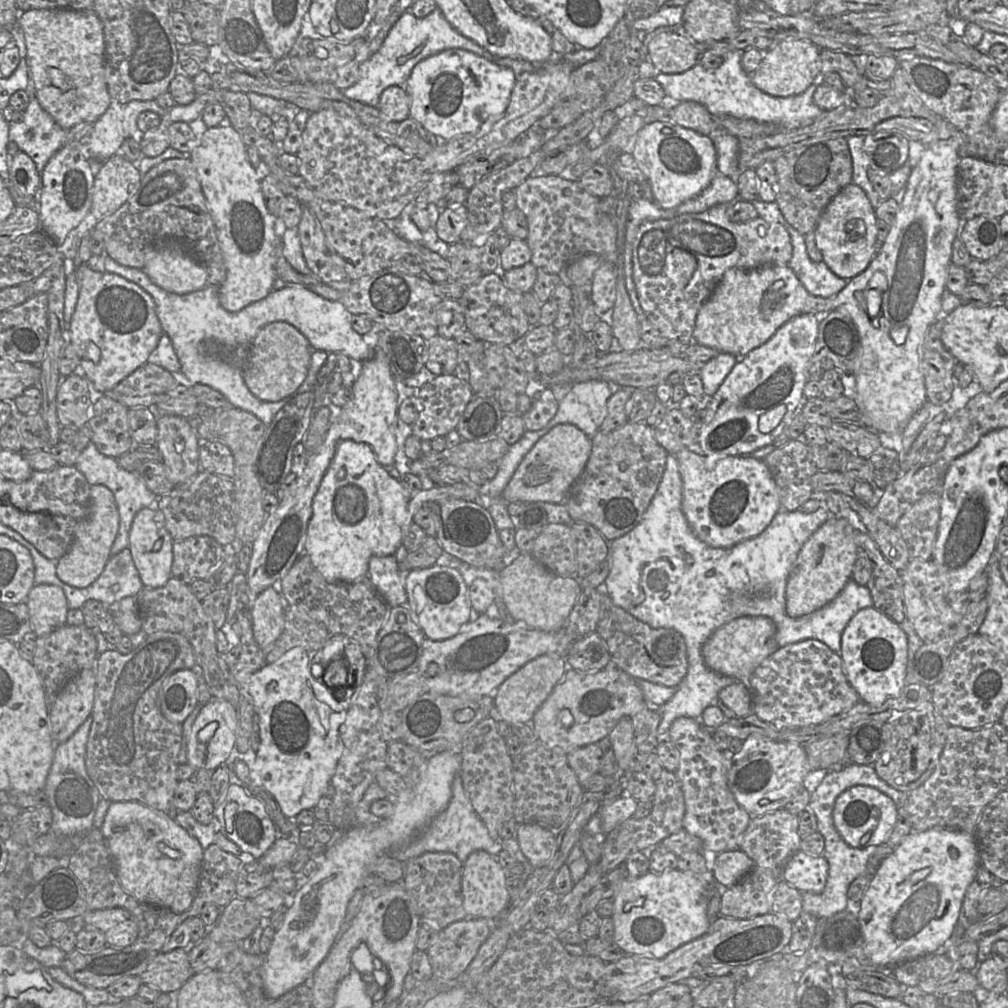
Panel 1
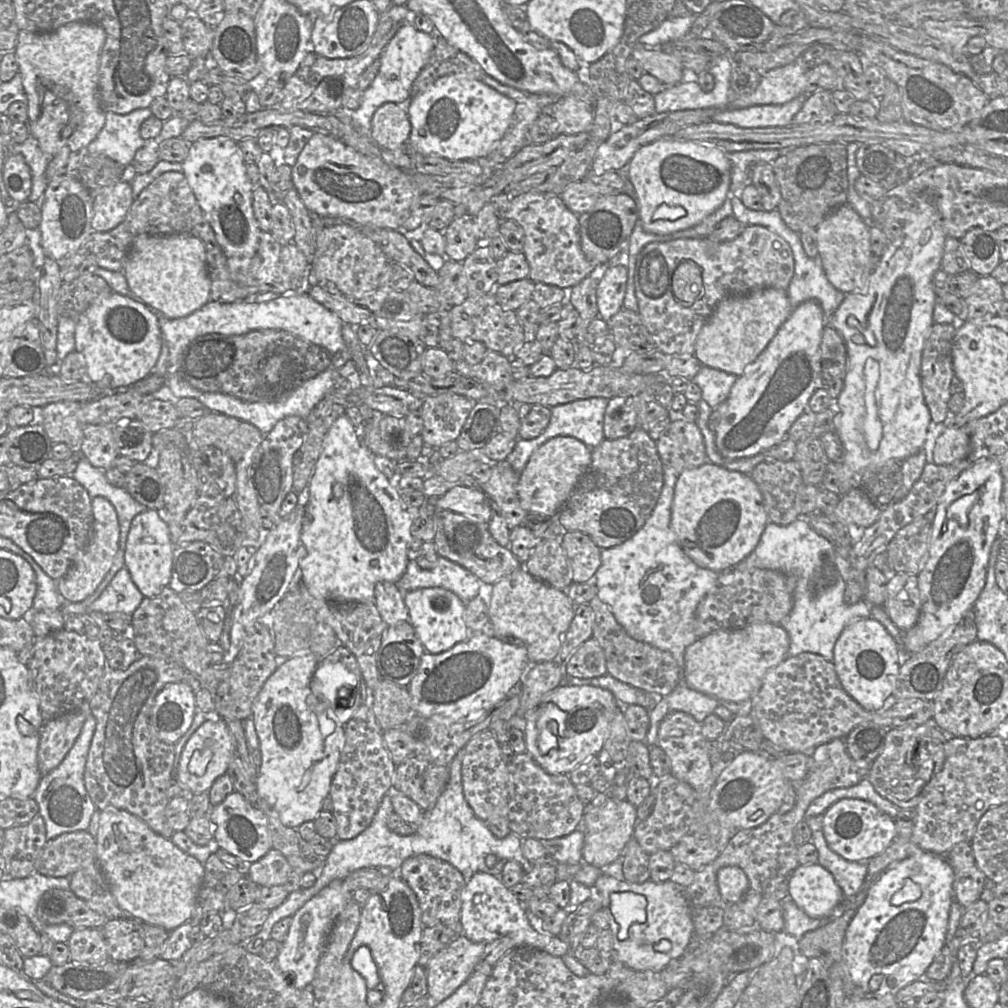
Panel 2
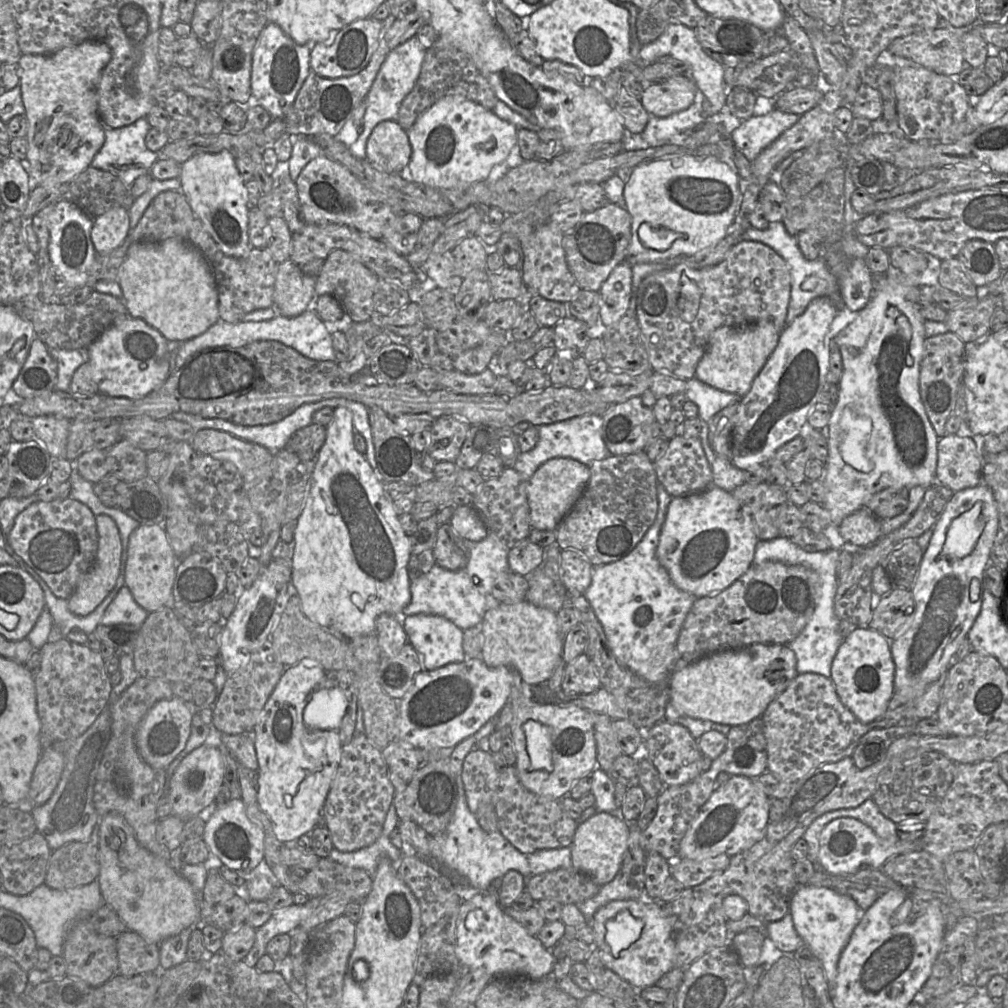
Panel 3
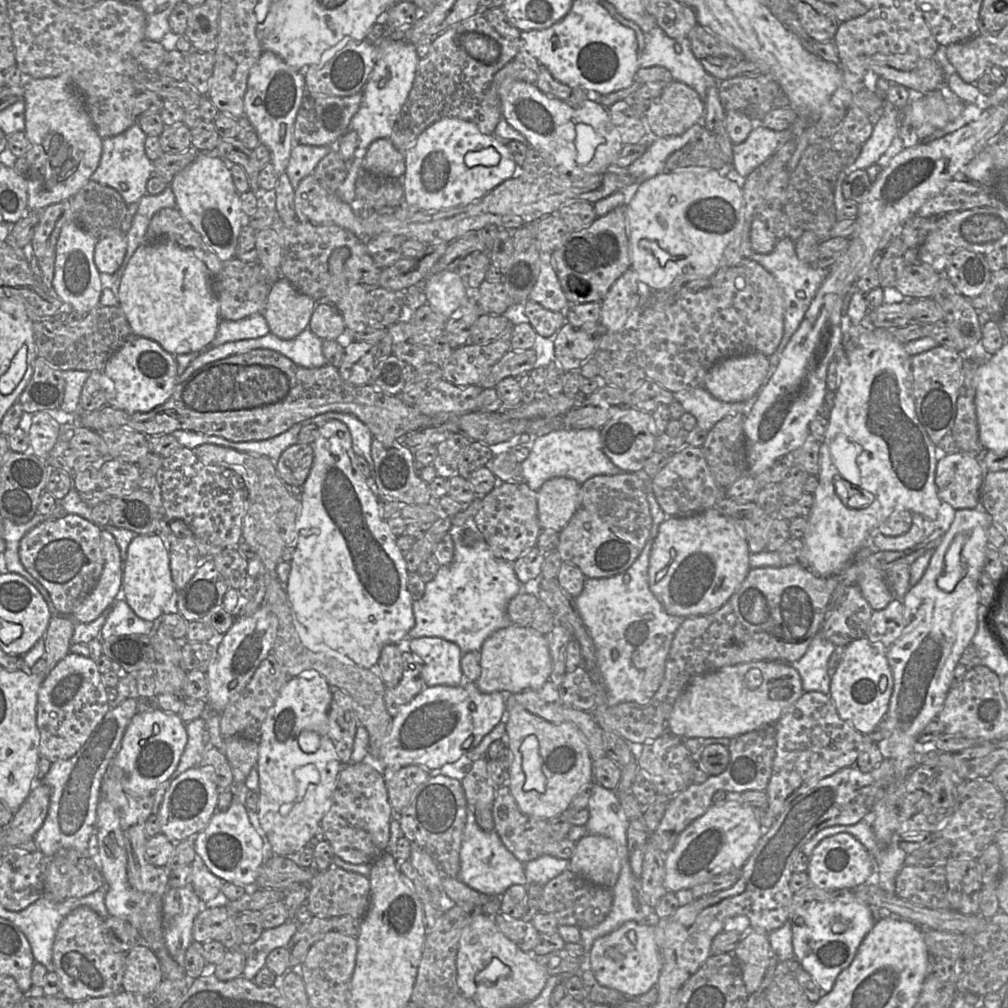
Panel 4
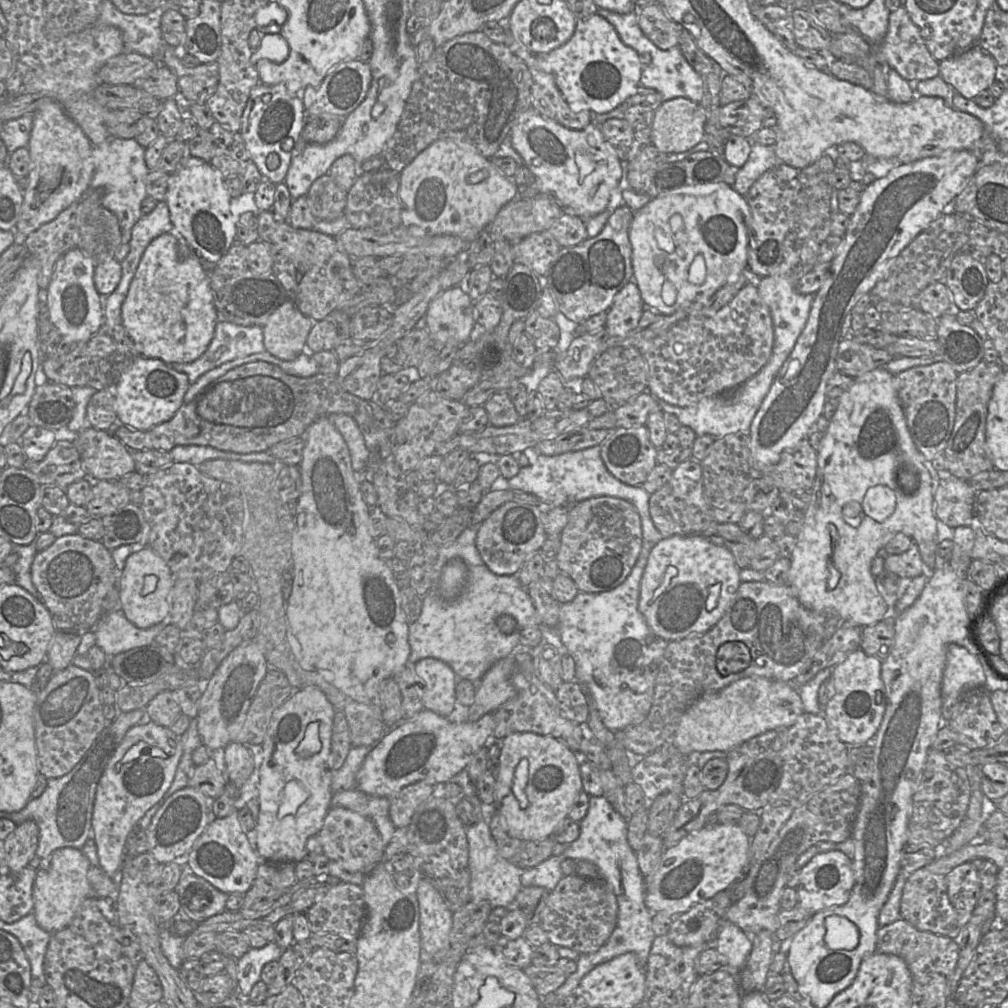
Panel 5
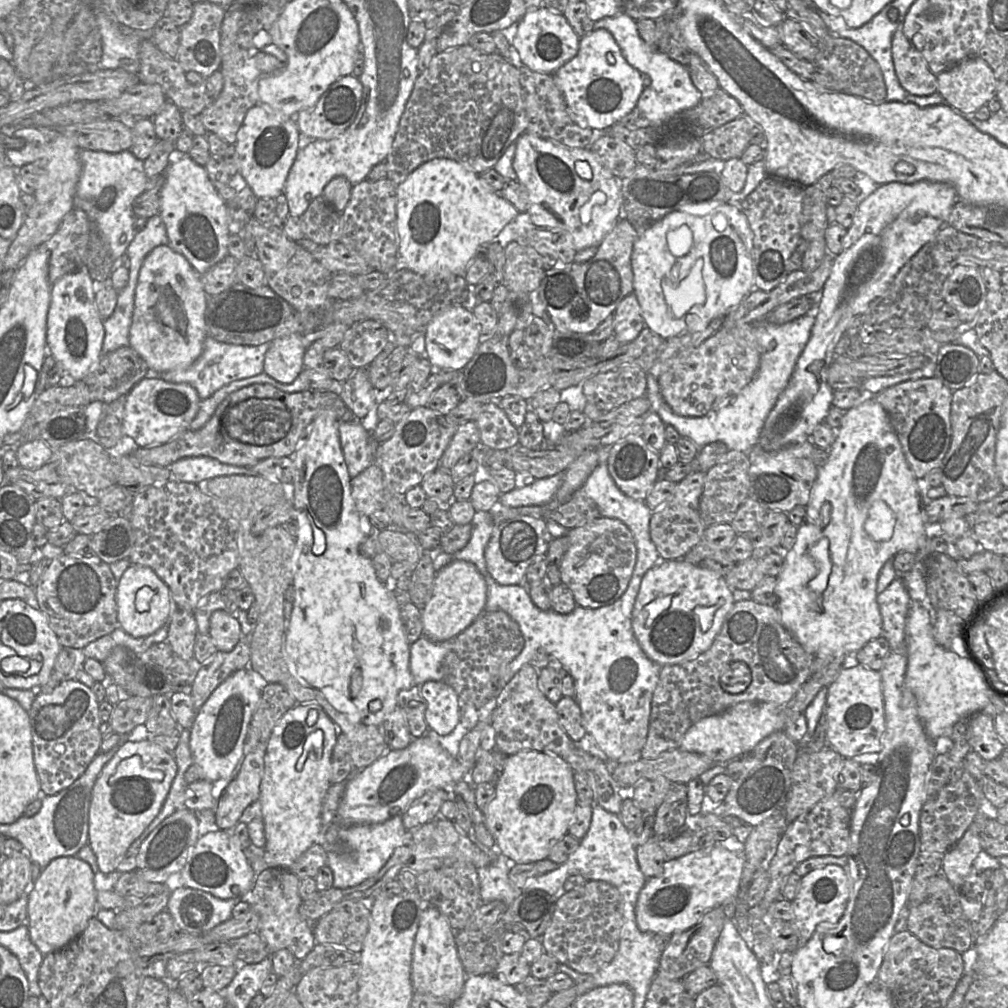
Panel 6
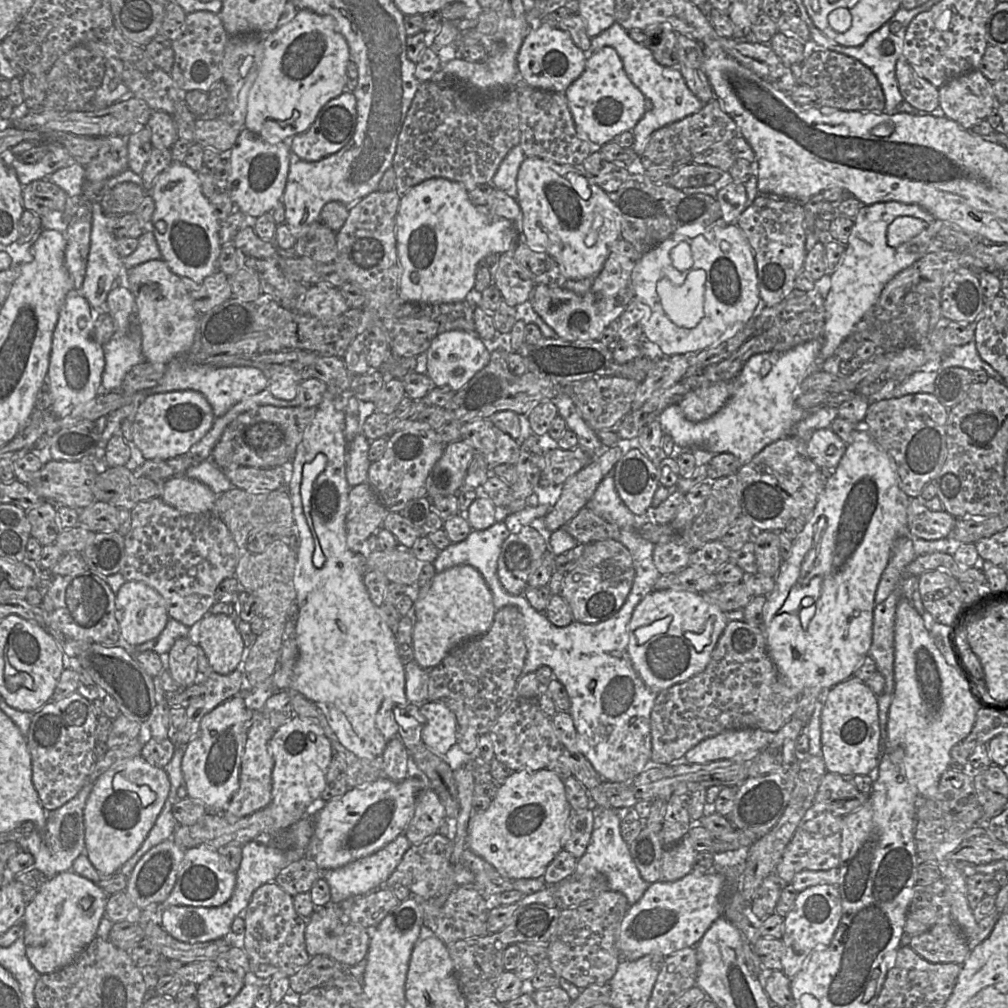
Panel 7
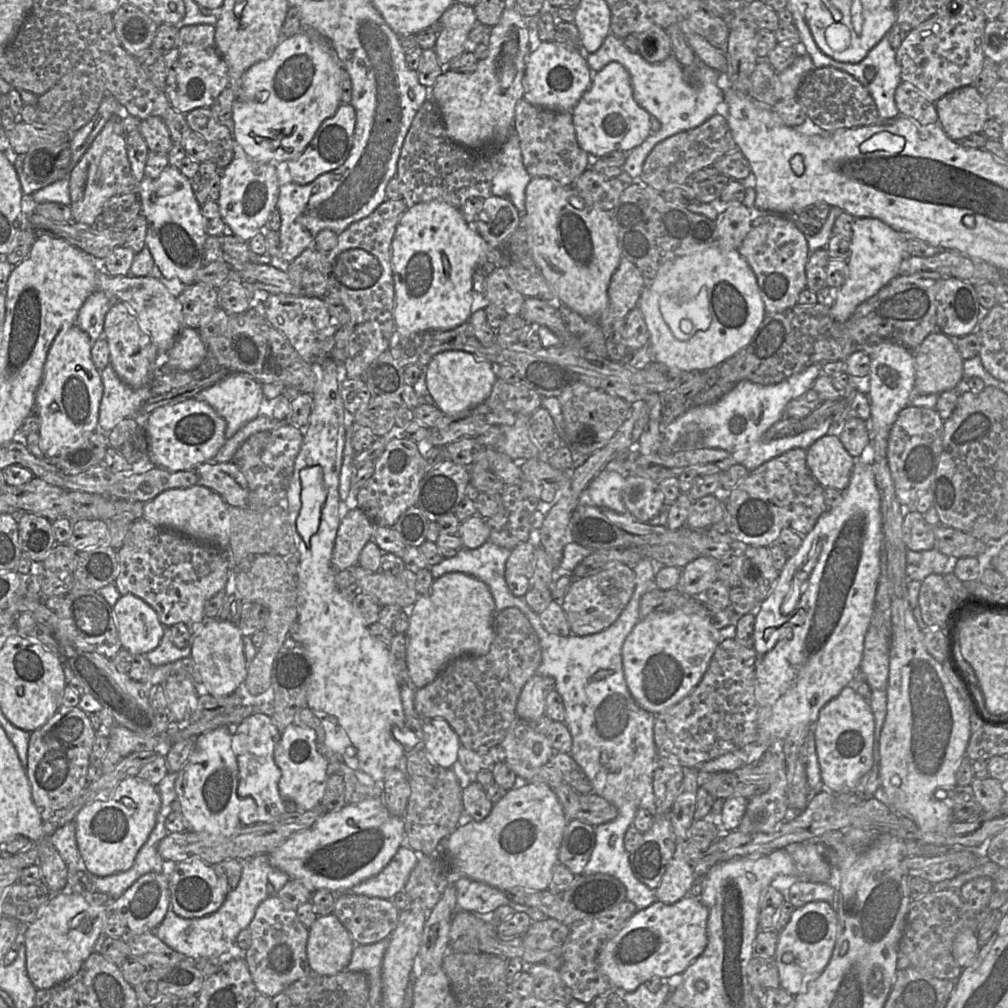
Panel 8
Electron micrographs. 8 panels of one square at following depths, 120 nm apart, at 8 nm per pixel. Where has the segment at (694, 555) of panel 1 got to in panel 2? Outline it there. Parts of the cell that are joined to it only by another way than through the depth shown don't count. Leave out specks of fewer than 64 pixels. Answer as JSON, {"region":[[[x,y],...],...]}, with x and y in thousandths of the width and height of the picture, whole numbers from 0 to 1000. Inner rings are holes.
{"region":[[[666,464],[658,465],[658,481],[652,499],[641,516],[638,523],[626,534],[615,541],[596,545],[596,561],[589,570],[592,582],[592,592],[600,598],[608,608],[612,617],[630,635],[643,638],[655,645],[664,647],[672,657],[674,677],[671,683],[662,690],[657,691],[644,704],[645,720],[640,732],[640,737],[652,740],[653,722],[657,714],[671,706],[678,706],[687,710],[695,717],[715,696],[705,690],[685,684],[679,670],[680,645],[692,633],[688,627],[689,606],[693,597],[709,580],[713,568],[690,561],[683,554],[673,541],[670,531],[665,524],[666,502],[669,493],[669,484],[672,471]],[[792,514],[779,522],[763,518],[749,545],[737,556],[746,563],[770,565],[788,572],[786,603],[773,619],[783,631],[783,651],[805,647],[826,657],[828,638],[838,622],[844,616],[864,609],[864,600],[857,593],[847,599],[838,598],[837,587],[841,576],[837,576],[832,568],[822,581],[810,580],[810,570],[814,563],[828,559],[828,554],[827,541],[810,529],[802,517]]]}

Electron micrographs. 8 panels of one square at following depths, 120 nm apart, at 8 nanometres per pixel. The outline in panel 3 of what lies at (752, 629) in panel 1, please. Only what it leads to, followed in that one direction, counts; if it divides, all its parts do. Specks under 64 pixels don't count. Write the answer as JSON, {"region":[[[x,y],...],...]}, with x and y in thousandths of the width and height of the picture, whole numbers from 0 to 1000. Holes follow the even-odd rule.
{"region":[[[750,638],[700,650],[669,667],[663,676],[666,701],[676,710],[729,720],[754,712],[763,697],[791,671],[791,656],[783,639]]]}

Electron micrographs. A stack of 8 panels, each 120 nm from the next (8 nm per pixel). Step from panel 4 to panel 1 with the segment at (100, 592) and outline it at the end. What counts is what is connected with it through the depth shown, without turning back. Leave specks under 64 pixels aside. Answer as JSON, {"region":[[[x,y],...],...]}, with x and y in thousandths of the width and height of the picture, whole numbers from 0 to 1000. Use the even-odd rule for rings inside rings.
{"region":[[[91,481],[88,488],[89,510],[75,521],[67,548],[56,558],[59,575],[74,583],[85,583],[99,571],[110,553],[110,544],[118,524],[118,509],[111,488],[102,481]]]}

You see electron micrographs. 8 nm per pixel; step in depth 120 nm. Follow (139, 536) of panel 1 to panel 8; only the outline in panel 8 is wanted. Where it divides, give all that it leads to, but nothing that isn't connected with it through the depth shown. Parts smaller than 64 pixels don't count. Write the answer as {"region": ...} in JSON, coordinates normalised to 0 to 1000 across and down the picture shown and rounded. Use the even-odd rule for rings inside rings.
{"region":[[[132,589],[121,590],[113,601],[121,642],[130,649],[146,649],[156,643],[164,622],[155,606]]]}

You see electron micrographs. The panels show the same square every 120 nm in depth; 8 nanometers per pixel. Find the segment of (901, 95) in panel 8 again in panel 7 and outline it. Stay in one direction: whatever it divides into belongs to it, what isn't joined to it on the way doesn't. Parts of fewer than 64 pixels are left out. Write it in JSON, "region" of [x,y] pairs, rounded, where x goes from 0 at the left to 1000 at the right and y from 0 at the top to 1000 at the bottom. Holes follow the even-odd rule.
{"region":[[[896,55],[889,62],[889,78],[896,98],[910,109],[924,112],[932,106],[932,89],[913,76]]]}

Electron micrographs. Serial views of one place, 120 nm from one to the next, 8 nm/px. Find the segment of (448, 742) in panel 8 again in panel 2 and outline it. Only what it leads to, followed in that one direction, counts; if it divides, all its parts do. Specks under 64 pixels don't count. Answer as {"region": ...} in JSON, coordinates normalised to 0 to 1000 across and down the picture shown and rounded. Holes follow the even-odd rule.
{"region":[[[438,582],[410,585],[401,593],[406,616],[417,634],[421,645],[427,649],[438,649],[465,632],[460,615],[461,598],[449,587]]]}

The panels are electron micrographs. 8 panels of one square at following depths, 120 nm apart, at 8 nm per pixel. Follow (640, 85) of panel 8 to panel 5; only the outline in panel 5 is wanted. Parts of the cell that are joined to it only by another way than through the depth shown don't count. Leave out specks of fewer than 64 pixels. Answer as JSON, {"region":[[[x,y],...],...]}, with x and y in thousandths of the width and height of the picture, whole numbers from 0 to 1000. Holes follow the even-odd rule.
{"region":[[[593,8],[592,13],[609,26],[620,45],[633,53],[636,63],[636,85],[651,89],[656,94],[657,101],[673,96],[682,97],[689,102],[695,100],[698,93],[698,85],[694,73],[682,62],[673,46],[657,50],[639,35],[634,26],[632,10],[615,14]]]}

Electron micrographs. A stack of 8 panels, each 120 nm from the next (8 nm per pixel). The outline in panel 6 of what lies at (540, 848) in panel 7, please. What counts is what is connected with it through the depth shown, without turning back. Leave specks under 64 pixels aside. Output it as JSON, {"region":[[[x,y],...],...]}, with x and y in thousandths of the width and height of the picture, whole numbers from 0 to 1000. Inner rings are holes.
{"region":[[[520,744],[503,751],[501,762],[491,778],[488,795],[479,804],[480,816],[493,844],[509,856],[524,857],[542,852],[549,839],[563,826],[572,799],[569,765],[558,751],[531,744]]]}

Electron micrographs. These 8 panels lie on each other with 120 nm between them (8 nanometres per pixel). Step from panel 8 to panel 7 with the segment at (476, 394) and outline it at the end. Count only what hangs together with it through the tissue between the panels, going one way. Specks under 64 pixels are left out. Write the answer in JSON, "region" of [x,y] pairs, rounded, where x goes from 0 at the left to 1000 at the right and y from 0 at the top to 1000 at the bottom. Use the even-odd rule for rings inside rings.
{"region":[[[447,327],[434,332],[423,351],[424,373],[430,383],[445,383],[450,389],[456,387],[485,359],[487,346],[472,330]]]}

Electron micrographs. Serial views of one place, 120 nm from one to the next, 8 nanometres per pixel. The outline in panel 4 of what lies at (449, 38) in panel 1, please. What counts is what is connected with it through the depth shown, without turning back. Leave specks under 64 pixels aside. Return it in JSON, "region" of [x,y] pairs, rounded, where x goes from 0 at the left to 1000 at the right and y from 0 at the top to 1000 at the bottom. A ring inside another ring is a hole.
{"region":[[[384,34],[374,46],[375,58],[372,66],[359,90],[357,106],[345,127],[355,133],[355,146],[363,149],[370,140],[377,137],[386,138],[388,135],[394,115],[409,88],[417,60],[412,45],[393,42],[384,37]]]}

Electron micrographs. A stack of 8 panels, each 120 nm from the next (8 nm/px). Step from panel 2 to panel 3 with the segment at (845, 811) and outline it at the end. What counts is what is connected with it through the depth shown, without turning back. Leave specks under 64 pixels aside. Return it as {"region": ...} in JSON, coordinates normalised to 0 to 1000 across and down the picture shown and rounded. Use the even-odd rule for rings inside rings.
{"region":[[[833,811],[823,814],[813,827],[813,839],[813,857],[816,863],[824,869],[843,868],[857,859],[874,862],[881,852],[889,848],[915,842],[913,834],[902,835],[893,832],[888,837],[880,837],[862,819],[846,811]]]}

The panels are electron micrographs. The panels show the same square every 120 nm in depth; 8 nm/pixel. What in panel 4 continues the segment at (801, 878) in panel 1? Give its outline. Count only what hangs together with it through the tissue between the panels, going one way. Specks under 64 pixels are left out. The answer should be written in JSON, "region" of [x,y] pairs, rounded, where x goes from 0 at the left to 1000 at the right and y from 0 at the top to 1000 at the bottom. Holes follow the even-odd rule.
{"region":[[[831,892],[806,895],[801,900],[791,902],[784,913],[788,950],[818,986],[825,982],[830,968],[842,959],[854,935],[868,916],[862,899],[855,894],[836,895]],[[829,913],[839,917],[838,925],[826,925],[825,917]]]}

